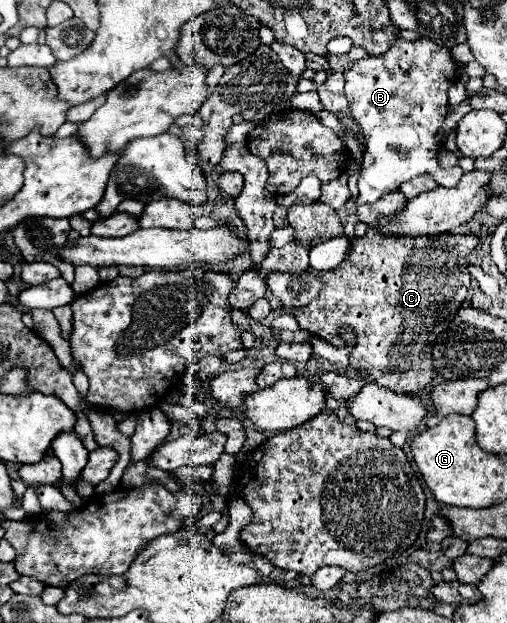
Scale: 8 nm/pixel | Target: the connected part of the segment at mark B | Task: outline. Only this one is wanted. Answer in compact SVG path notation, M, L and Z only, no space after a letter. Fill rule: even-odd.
M399 38L383 56L369 56L345 68L349 110L365 136L357 204L371 204L421 174L433 176L445 188L453 188L459 182L463 176L461 166L443 168L437 162L437 132L449 110L447 90L455 80L457 68L451 52L427 38L415 42Z

